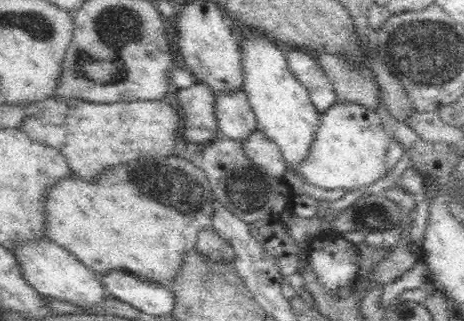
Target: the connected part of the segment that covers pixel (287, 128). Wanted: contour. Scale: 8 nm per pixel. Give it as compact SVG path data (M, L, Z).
M253 31L251 37L245 35L247 33L239 35L239 51L243 59L243 91L255 113L259 131L275 141L275 145L279 145L287 163L293 163L293 167L299 169L309 159L321 111L315 109L307 87L289 69L287 51Z

